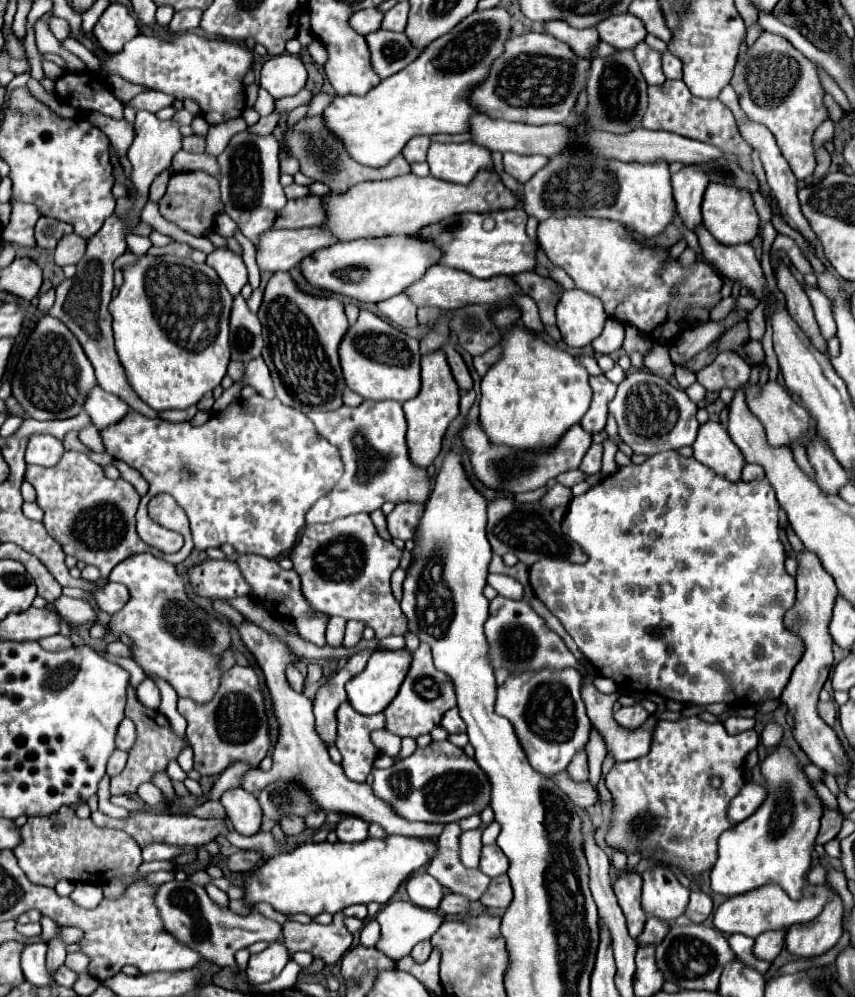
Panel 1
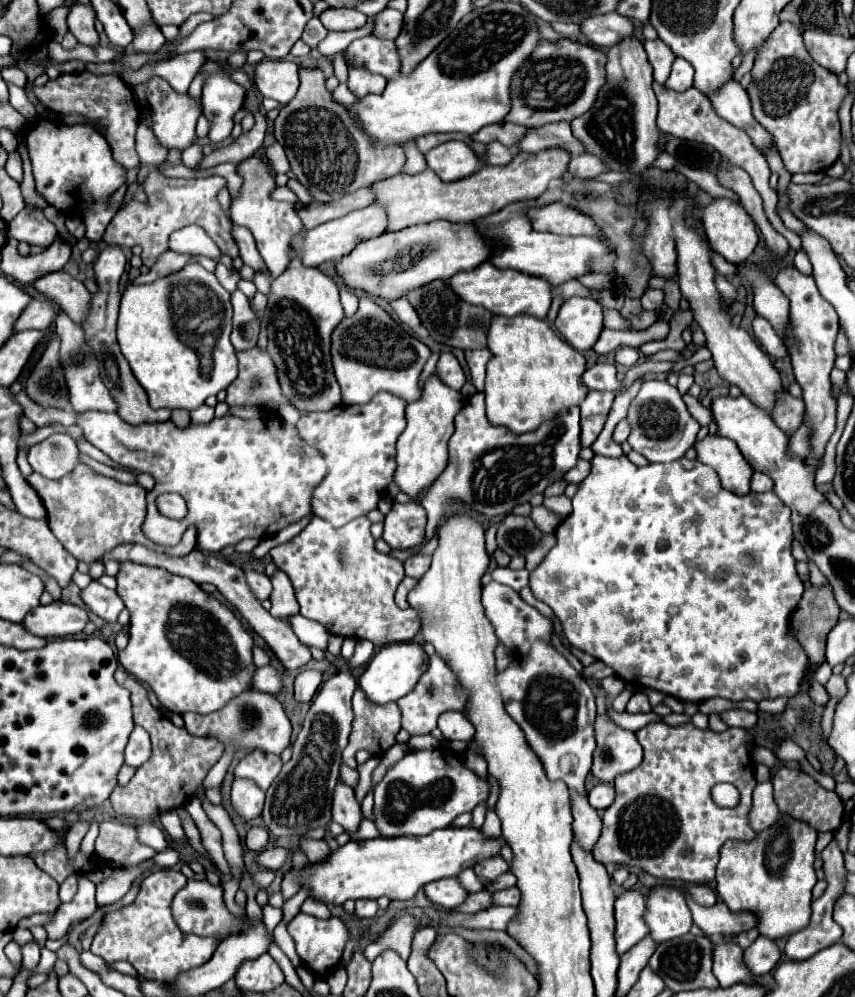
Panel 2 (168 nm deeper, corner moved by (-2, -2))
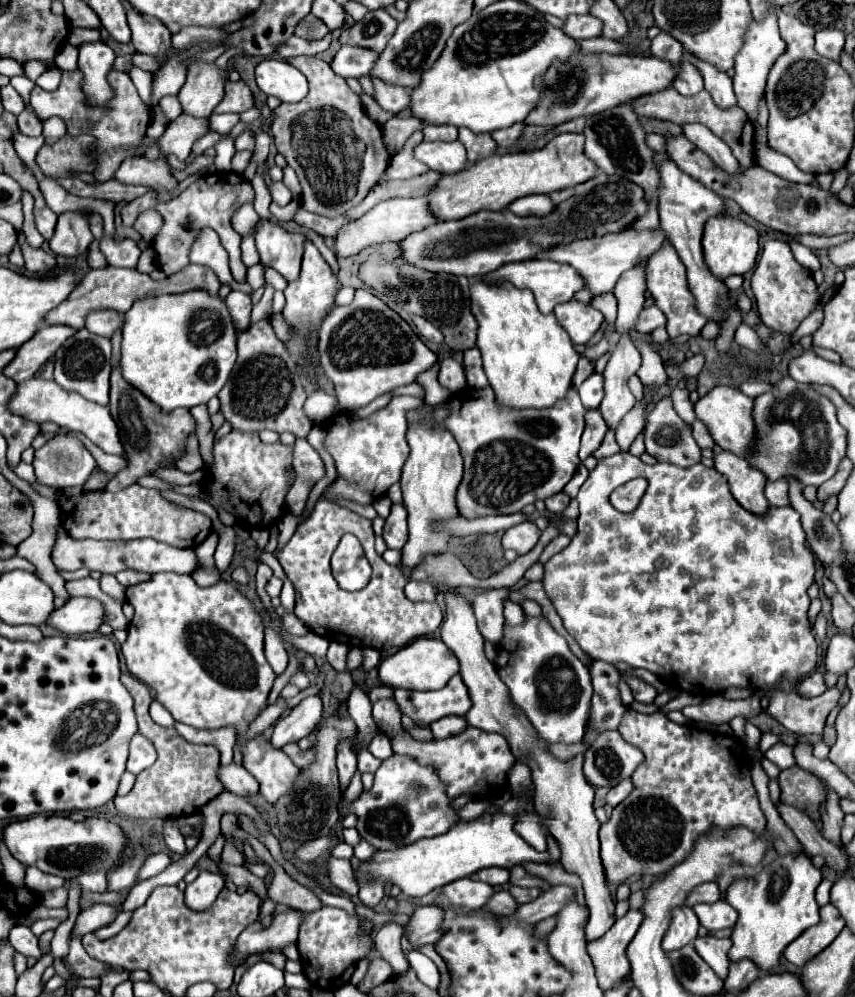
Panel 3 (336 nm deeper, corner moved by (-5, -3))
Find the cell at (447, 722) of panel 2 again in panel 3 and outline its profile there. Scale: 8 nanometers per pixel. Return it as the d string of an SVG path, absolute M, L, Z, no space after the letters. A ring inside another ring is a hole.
M446 716L446 718L440 718L436 722L430 724L430 730L434 734L434 738L446 738L446 736L454 736L458 732L462 732L466 728L466 720L460 716Z

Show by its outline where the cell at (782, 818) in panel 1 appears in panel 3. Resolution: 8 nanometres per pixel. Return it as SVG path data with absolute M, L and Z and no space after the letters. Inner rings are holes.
M798 854L798 856L778 856L772 864L768 864L762 870L762 876L758 876L758 880L738 880L738 884L730 886L726 900L738 912L738 922L736 922L734 932L732 932L732 948L728 952L730 962L738 962L738 960L748 958L764 974L770 972L772 968L776 968L780 964L780 956L782 956L784 948L792 940L796 940L806 928L820 922L820 916L818 916L820 906L814 900L814 892L816 892L820 882L822 882L820 870L812 864L812 860L806 854Z

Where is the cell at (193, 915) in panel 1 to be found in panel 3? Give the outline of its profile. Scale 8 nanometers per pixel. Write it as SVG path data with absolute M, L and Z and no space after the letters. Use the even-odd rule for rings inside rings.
M200 872L194 882L186 886L186 904L192 910L206 910L214 904L218 890L224 888L224 876L214 872Z

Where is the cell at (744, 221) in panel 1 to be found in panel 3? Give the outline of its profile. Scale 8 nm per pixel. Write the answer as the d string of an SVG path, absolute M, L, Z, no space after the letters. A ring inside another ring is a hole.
M732 216L710 218L706 222L706 226L704 226L702 252L704 252L704 262L706 262L708 270L716 278L726 280L732 274L746 274L756 264L756 256L758 256L758 232L754 228L750 228L748 224L732 218Z

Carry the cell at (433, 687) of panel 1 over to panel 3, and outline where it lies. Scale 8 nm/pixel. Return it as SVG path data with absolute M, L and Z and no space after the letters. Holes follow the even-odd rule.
M456 674L450 682L434 692L418 692L418 690L394 690L394 700L398 702L402 714L412 720L420 720L430 724L444 716L466 716L472 702L462 678Z

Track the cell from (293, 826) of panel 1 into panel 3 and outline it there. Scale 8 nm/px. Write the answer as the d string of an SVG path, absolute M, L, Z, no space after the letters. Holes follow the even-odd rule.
M330 858L328 878L330 878L330 882L332 882L338 890L346 892L350 898L356 898L356 896L358 896L358 884L356 884L354 872L352 872L352 868L350 868L350 860Z

